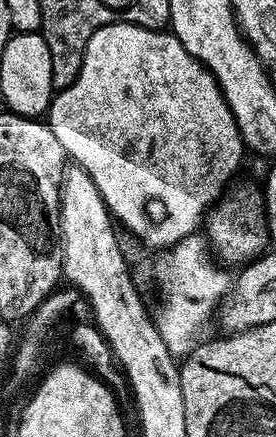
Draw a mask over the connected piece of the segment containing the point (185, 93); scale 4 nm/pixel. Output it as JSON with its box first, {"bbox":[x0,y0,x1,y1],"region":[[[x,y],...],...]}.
{"bbox":[45,22,245,250],"region":[[[112,22],[101,26],[89,38],[89,42],[83,51],[81,70],[77,78],[69,86],[58,89],[51,98],[50,108],[45,113],[45,122],[57,134],[57,142],[61,142],[64,153],[71,156],[78,167],[83,168],[89,178],[97,186],[101,198],[107,203],[107,208],[112,217],[120,225],[124,224],[137,239],[143,244],[148,244],[154,250],[166,250],[181,238],[192,235],[195,228],[204,223],[208,208],[223,195],[225,189],[232,183],[231,175],[239,168],[243,160],[245,145],[243,135],[239,132],[237,122],[229,110],[229,106],[223,97],[223,91],[219,88],[215,76],[201,63],[196,56],[189,54],[185,46],[176,38],[170,30],[158,28],[146,28],[140,24],[128,24],[126,22]]]}

